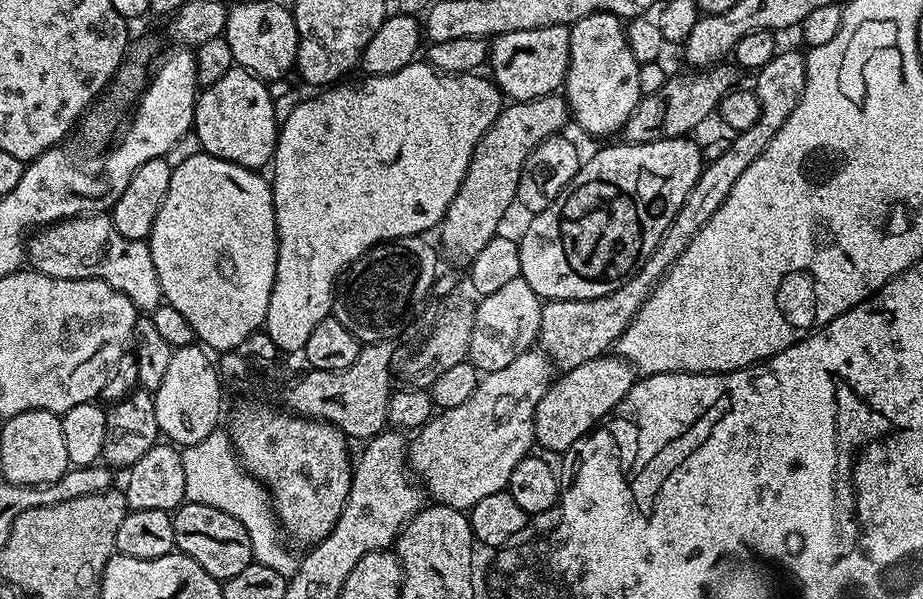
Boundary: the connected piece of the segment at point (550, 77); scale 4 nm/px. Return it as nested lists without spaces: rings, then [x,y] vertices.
[[[562,24],[514,30],[491,41],[488,64],[491,79],[509,101],[533,100],[559,93],[568,76],[570,62],[570,34]]]

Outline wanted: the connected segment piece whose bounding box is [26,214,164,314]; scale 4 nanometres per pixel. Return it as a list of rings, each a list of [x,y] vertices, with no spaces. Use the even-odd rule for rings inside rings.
[[[108,214],[75,216],[73,220],[59,220],[56,224],[49,224],[46,228],[33,231],[26,244],[26,260],[35,271],[50,278],[106,282],[106,286],[114,286],[114,290],[126,294],[132,305],[144,314],[152,313],[164,300],[162,286],[158,282],[158,270],[154,270],[154,258],[150,258],[147,243],[142,240],[122,238],[122,234],[114,230],[114,222]]]

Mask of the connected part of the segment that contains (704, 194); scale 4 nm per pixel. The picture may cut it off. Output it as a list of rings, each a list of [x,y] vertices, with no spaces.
[[[777,51],[776,57],[755,73],[754,91],[760,103],[758,122],[750,126],[750,130],[737,132],[728,140],[728,149],[719,158],[707,161],[700,172],[698,182],[694,182],[690,194],[678,206],[678,214],[674,214],[674,222],[666,230],[664,237],[658,242],[654,254],[644,263],[640,273],[618,290],[606,294],[602,298],[589,300],[549,300],[542,310],[542,322],[538,337],[539,351],[543,352],[560,372],[569,372],[574,366],[582,366],[582,362],[590,362],[594,358],[605,355],[620,339],[620,335],[632,324],[638,310],[650,298],[652,289],[660,285],[660,279],[671,270],[674,262],[694,242],[694,234],[714,218],[714,210],[726,202],[726,194],[734,190],[734,182],[742,178],[742,170],[770,146],[774,134],[786,126],[786,118],[794,114],[794,106],[802,98],[802,90],[806,86],[806,56],[801,52]]]

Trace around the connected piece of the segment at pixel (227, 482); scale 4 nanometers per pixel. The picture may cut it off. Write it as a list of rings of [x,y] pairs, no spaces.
[[[217,430],[206,434],[202,442],[187,445],[181,451],[180,457],[182,471],[186,473],[185,501],[190,504],[214,506],[214,510],[222,510],[222,514],[238,518],[246,534],[250,534],[253,561],[262,566],[270,566],[270,570],[278,570],[278,574],[285,578],[292,576],[296,572],[298,560],[297,557],[292,557],[293,549],[282,539],[282,529],[275,512],[272,511],[268,489],[241,468],[227,431]]]

